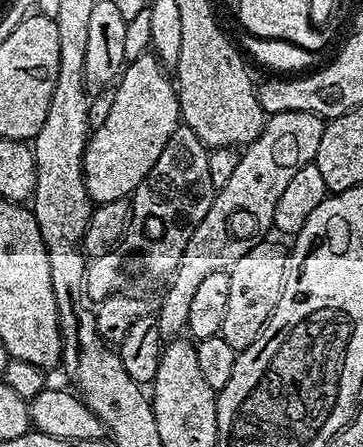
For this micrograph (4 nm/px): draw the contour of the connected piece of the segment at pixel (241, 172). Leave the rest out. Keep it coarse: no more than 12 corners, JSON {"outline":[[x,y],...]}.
{"outline":[[271,114],[191,232],[155,317],[186,333],[191,296],[266,241],[326,119]]}

